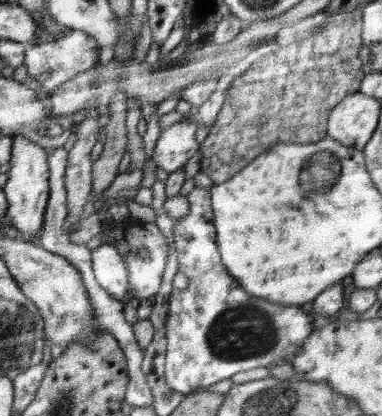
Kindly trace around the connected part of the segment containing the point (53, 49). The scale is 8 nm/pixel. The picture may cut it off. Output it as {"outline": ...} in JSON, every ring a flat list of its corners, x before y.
{"outline":[[71,28,64,38,60,38,55,42,27,47,25,66,28,69,29,81,36,80,42,90,51,93,56,86,62,85,78,74,93,68,98,55,100,55,100,51,97,50,95,39,83,31]]}

